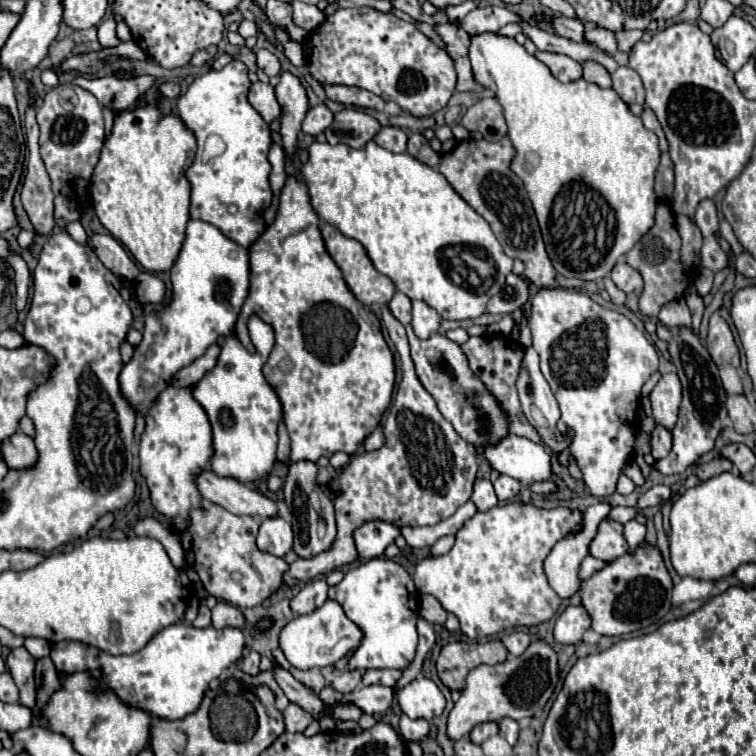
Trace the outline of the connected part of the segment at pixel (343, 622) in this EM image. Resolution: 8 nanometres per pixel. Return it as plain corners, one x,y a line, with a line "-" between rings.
327,599
317,611
311,615
299,615
293,621
289,621
279,635
279,647
283,649
287,661
297,669
311,669
311,667
325,667
335,665
339,659
343,659
351,649
359,647
363,639
363,631
359,625
355,625
341,605
337,601

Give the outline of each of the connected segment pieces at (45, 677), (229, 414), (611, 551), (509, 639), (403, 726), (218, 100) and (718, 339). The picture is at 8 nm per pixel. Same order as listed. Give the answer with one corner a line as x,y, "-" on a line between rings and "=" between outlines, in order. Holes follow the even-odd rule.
43,657
35,665
35,683
37,683
37,709
33,711
33,717
41,715
41,709
47,705
49,697
61,689
55,665
49,657
=
229,335
227,343
221,347
217,367
213,371
209,371
209,375
205,375
201,379
201,383
197,383
193,387
193,395
201,403
201,407
207,411
211,427
213,427
215,455
211,459
211,469
215,471
215,475
233,477
239,483
251,483
251,481
257,481
257,479
269,475
273,469
273,463
275,463
281,403
279,403
273,387
265,381
261,367
263,367
263,359
257,353
255,355
247,353
245,347
241,347
239,339
235,335
=
603,519
599,523
597,535
589,545
589,555
603,561
613,561
625,553
627,553
627,541
623,537
623,525
613,519
=
511,631
511,633
503,635
501,641
503,641
503,645
507,647
507,651
511,655
521,655
529,647
531,637
527,633
523,633
523,631
=
401,715
399,729
407,741
421,741
429,733
429,723
425,719
409,719
407,715
=
235,59
219,71
211,69
209,73
197,77
189,85
187,93
177,101
177,115
195,133
199,145
197,157
187,171
187,179
191,183
191,217
215,225
241,247
249,247
263,233
265,223
257,213
271,205
271,165
267,161
271,131
261,115
257,115
257,111
249,105
249,87
251,81
247,79
247,65
-
211,133
219,135
227,149
223,155
203,161
203,143
-
229,205
237,205
235,215
229,213
=
715,311
709,319
707,349
717,365
739,367
739,349
735,345
735,339
727,321
721,317
719,311

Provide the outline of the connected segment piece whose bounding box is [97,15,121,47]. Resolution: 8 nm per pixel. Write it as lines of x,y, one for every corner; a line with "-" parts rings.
113,15
97,27
97,41
99,41
103,47
111,47
113,43
121,43
121,41
117,39
117,35
115,35
115,21
113,21

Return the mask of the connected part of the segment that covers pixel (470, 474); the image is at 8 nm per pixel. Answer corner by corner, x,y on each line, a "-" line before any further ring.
383,307
381,313
403,363
403,381
383,429
385,445
379,451
355,455
343,473
331,481
331,489
337,493
337,537
327,551
291,563
291,569
285,573
287,585
315,579
317,575
355,563
359,553
355,549
353,531
367,521
379,519
395,523
397,527
435,525
453,515
453,511
471,497
473,481
477,477
475,451
453,431
453,425
439,413
435,399
425,391
425,387
421,387
409,357
405,327
391,315
389,307

